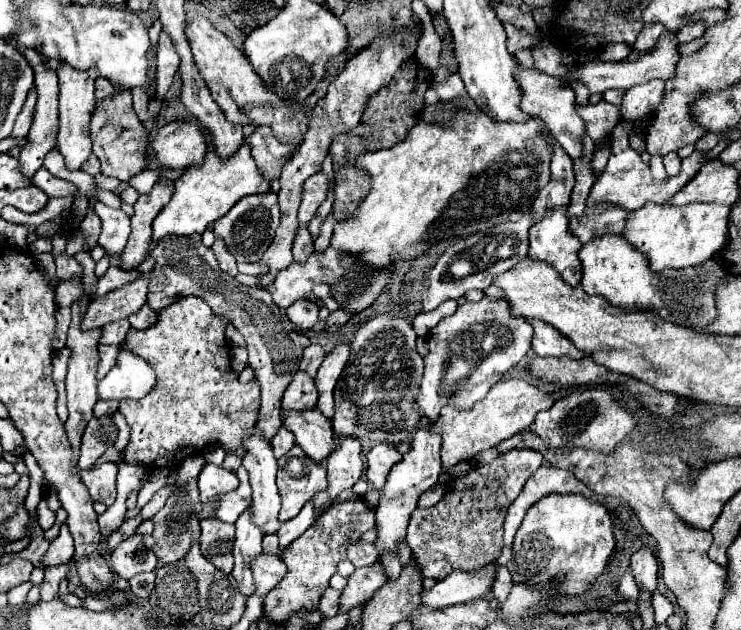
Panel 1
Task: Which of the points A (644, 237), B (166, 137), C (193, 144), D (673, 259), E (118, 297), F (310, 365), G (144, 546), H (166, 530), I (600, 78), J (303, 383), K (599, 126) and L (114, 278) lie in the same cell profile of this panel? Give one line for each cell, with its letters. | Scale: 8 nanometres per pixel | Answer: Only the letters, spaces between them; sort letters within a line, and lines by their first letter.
A D
B C
E
F
G
H
I
J
K
L

